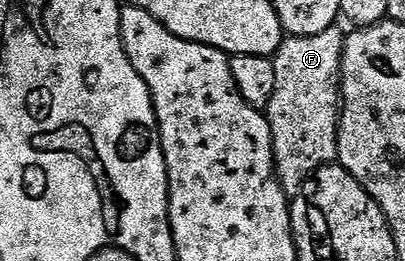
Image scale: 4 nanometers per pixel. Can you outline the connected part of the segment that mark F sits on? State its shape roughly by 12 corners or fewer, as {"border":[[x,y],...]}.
{"border":[[345,31],[284,38],[266,109],[289,197],[339,157]]}

